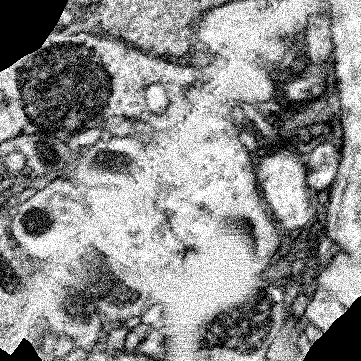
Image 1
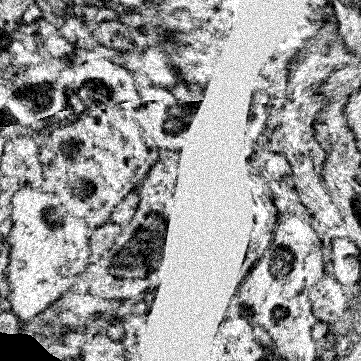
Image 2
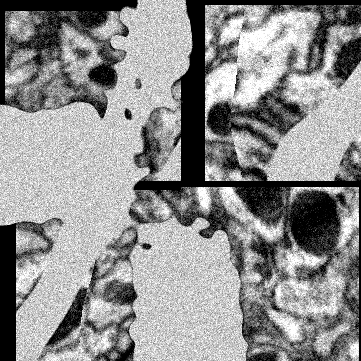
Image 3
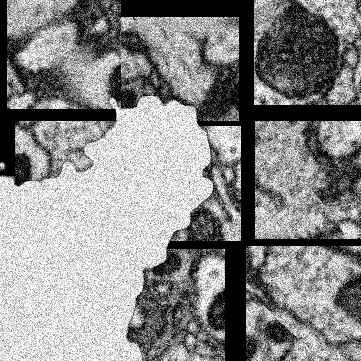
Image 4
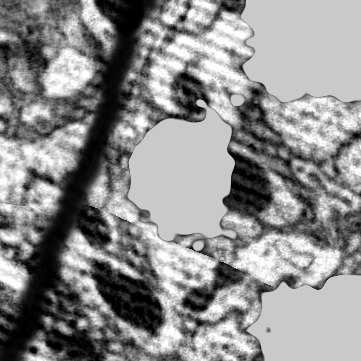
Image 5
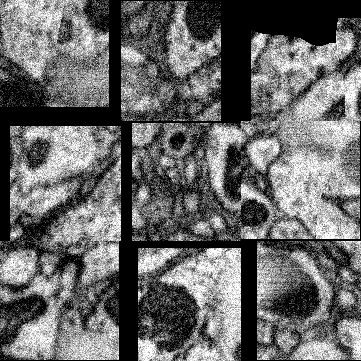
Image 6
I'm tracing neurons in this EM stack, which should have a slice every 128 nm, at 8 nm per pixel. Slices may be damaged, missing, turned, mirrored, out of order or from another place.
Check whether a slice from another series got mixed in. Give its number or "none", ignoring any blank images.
none

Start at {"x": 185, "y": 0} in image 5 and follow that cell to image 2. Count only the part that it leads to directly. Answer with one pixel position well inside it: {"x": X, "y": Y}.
{"x": 345, "y": 262}

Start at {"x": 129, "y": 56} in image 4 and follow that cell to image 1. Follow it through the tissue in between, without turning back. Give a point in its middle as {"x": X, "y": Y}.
{"x": 323, "y": 161}

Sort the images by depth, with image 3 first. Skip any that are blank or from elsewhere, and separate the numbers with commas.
3, 5, 2, 6, 4, 1

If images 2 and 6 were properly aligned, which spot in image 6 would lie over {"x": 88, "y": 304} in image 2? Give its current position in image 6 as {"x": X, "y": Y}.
{"x": 352, "y": 312}

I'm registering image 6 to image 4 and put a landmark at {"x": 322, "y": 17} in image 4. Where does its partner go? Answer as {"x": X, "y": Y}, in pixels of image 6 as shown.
{"x": 190, "y": 287}

